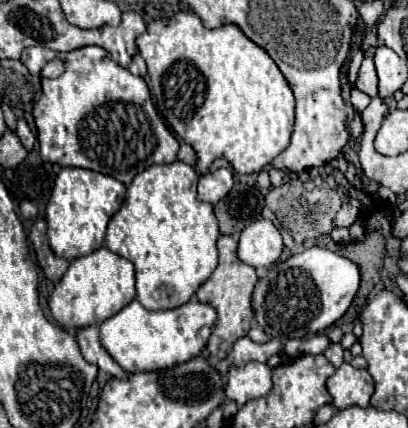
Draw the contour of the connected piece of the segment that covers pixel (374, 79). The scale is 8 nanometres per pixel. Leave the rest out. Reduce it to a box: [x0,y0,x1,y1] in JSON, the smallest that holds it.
[356,56,378,98]

